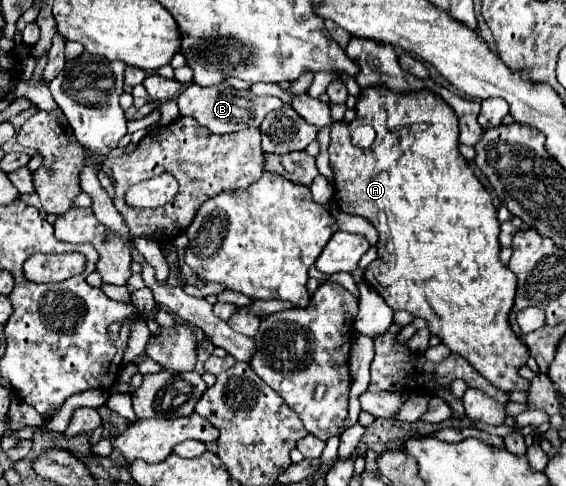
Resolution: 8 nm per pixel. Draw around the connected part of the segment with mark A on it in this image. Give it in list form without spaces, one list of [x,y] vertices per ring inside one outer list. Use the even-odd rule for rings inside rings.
[[[366,87],[360,91],[358,95],[358,103],[356,103],[356,119],[352,123],[334,123],[332,131],[330,131],[330,145],[328,145],[328,155],[330,155],[330,167],[334,171],[336,177],[336,203],[344,213],[350,215],[360,215],[364,219],[368,219],[376,231],[378,231],[378,257],[374,263],[370,263],[364,271],[364,281],[368,285],[372,285],[384,299],[386,303],[392,307],[394,311],[404,310],[416,317],[424,317],[428,321],[428,327],[432,331],[432,335],[438,335],[442,339],[442,343],[446,347],[450,347],[452,353],[462,355],[474,369],[478,369],[482,375],[486,375],[486,379],[494,385],[498,385],[498,389],[510,393],[510,391],[528,391],[530,383],[526,379],[522,379],[518,375],[518,369],[522,365],[526,365],[526,357],[528,349],[526,345],[514,335],[514,331],[510,329],[508,323],[508,313],[514,305],[514,295],[516,295],[516,277],[514,273],[500,263],[500,243],[498,243],[498,233],[500,233],[500,223],[496,219],[496,209],[492,205],[492,197],[490,193],[484,189],[484,185],[476,179],[474,171],[468,167],[466,159],[460,155],[458,151],[458,119],[454,109],[440,99],[440,95],[430,93],[428,89],[420,89],[420,91],[410,91],[410,93],[394,93],[386,87]],[[358,125],[372,125],[376,131],[376,139],[372,143],[372,147],[368,149],[358,149],[350,143],[350,133],[358,127]]]

